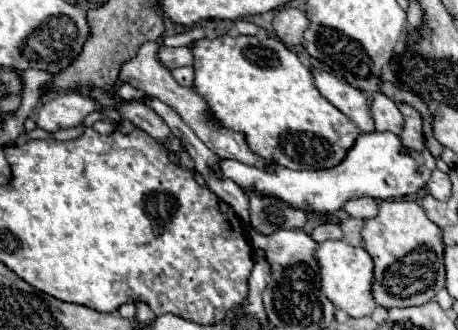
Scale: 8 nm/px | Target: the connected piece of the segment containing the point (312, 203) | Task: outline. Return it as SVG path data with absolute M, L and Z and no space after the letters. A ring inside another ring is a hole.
M373 132L361 134L355 146L349 150L347 158L329 170L311 170L311 172L297 172L285 166L273 164L275 172L259 170L255 166L241 164L237 160L221 160L221 176L231 178L237 182L245 192L255 190L261 196L275 196L293 208L301 208L305 212L325 212L333 214L343 208L347 200L371 196L377 200L401 198L409 194L417 194L431 178L431 172L437 158L425 148L421 152L409 152L401 146L401 138L389 132Z

